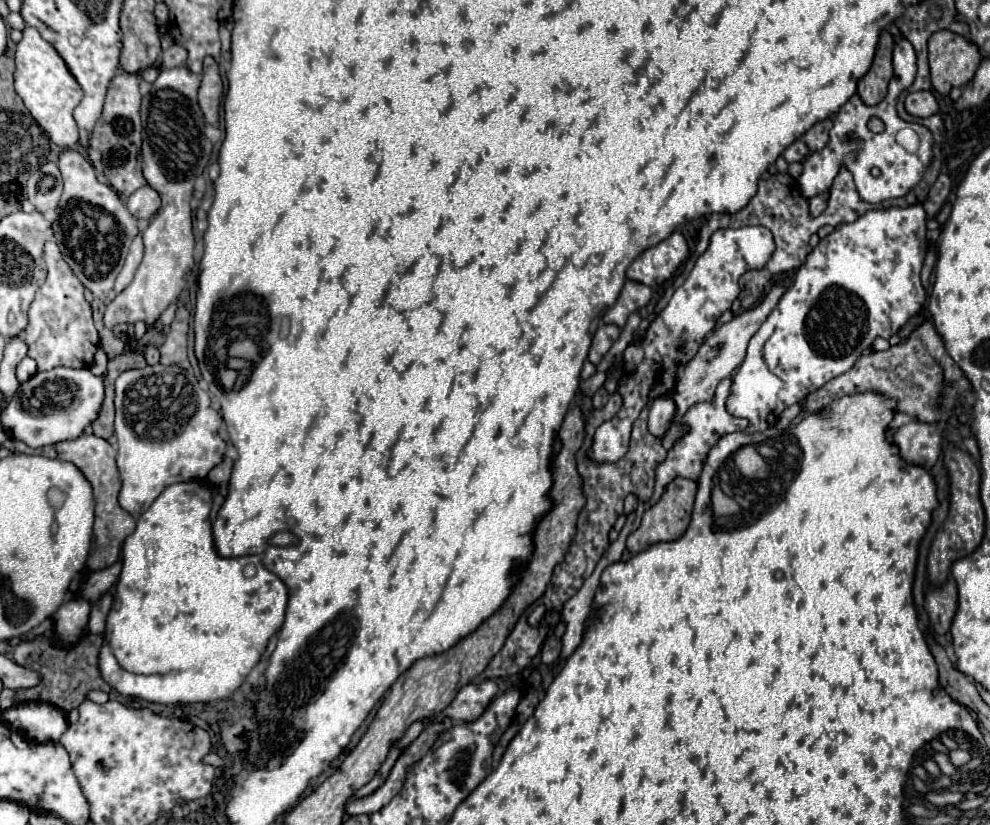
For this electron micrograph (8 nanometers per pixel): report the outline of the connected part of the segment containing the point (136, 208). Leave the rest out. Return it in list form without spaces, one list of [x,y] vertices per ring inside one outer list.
[[[143,186],[137,192],[133,192],[127,200],[127,208],[137,218],[151,218],[161,206],[159,194],[151,186]]]

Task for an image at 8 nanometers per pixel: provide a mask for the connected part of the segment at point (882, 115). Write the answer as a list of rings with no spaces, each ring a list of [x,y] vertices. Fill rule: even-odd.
[[[901,40],[901,42],[895,44],[893,70],[895,70],[895,74],[893,74],[893,78],[889,82],[889,92],[887,92],[885,100],[881,104],[877,104],[877,106],[865,106],[865,104],[855,104],[855,96],[851,96],[847,100],[847,104],[839,110],[839,114],[833,119],[833,128],[829,130],[829,144],[823,150],[813,152],[803,160],[803,174],[799,178],[799,188],[801,188],[801,194],[805,198],[813,198],[817,194],[827,192],[841,168],[847,168],[853,174],[861,198],[865,202],[873,202],[873,204],[877,204],[881,200],[887,200],[887,198],[905,196],[921,180],[923,172],[927,170],[927,166],[929,166],[932,159],[934,144],[932,133],[925,126],[918,123],[907,124],[905,120],[901,120],[897,116],[897,110],[895,110],[897,96],[905,88],[909,88],[913,84],[915,72],[917,72],[915,50],[907,40]],[[873,116],[883,120],[885,132],[873,134],[869,130],[867,123],[869,118],[873,118]],[[907,126],[913,128],[919,134],[921,144],[919,144],[917,154],[909,154],[903,146],[899,146],[895,142],[895,134],[901,128],[907,128]],[[873,166],[877,166],[881,170],[879,178],[873,178],[869,174]]]

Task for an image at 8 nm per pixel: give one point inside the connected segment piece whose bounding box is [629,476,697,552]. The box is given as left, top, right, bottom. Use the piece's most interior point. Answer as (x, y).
(667, 520)

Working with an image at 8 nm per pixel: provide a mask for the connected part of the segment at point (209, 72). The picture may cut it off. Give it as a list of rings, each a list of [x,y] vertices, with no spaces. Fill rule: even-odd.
[[[205,58],[203,64],[203,82],[199,88],[199,106],[205,114],[207,124],[219,126],[219,104],[223,96],[223,84],[219,76],[219,68],[213,58]]]

